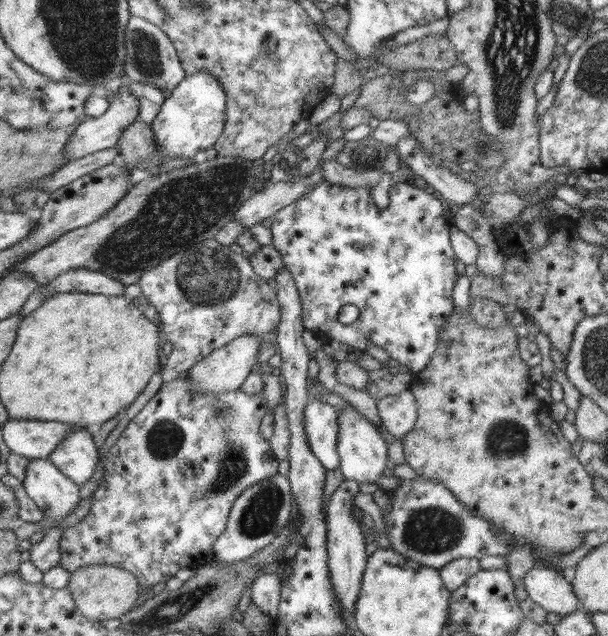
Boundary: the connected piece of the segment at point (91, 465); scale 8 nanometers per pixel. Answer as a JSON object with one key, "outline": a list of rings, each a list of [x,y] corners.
{"outline":[[[91,430],[70,432],[48,458],[62,473],[79,485],[94,478],[100,464]]]}

